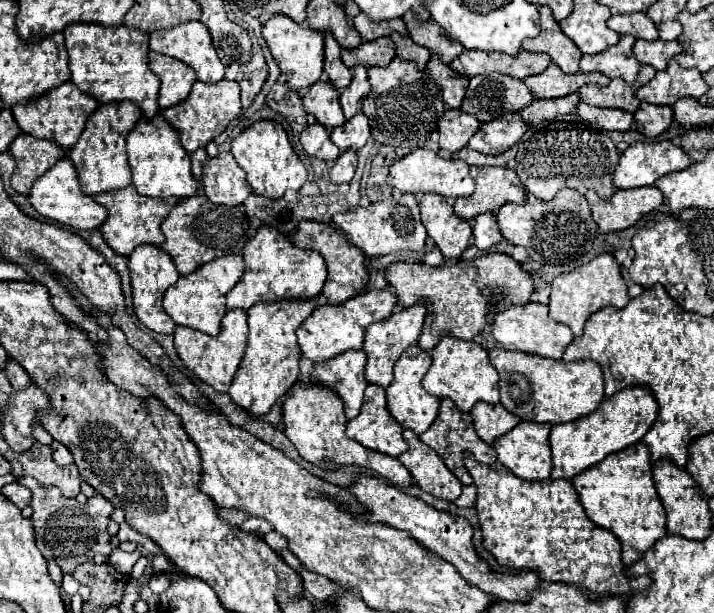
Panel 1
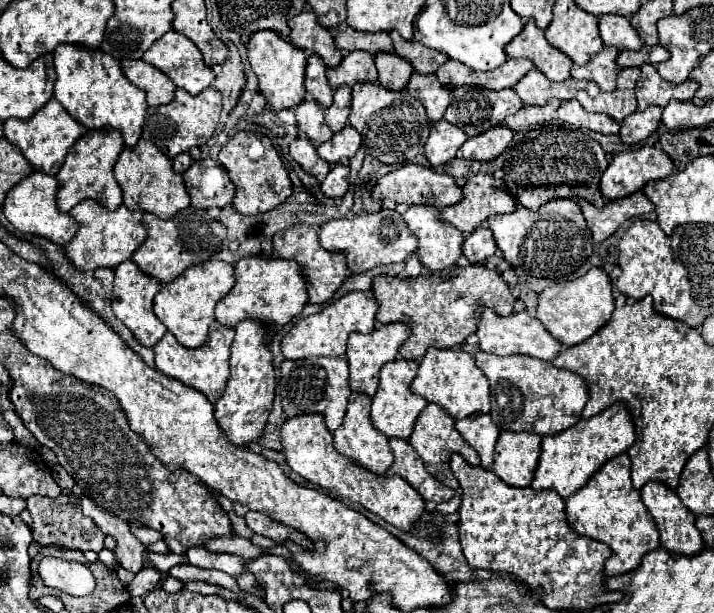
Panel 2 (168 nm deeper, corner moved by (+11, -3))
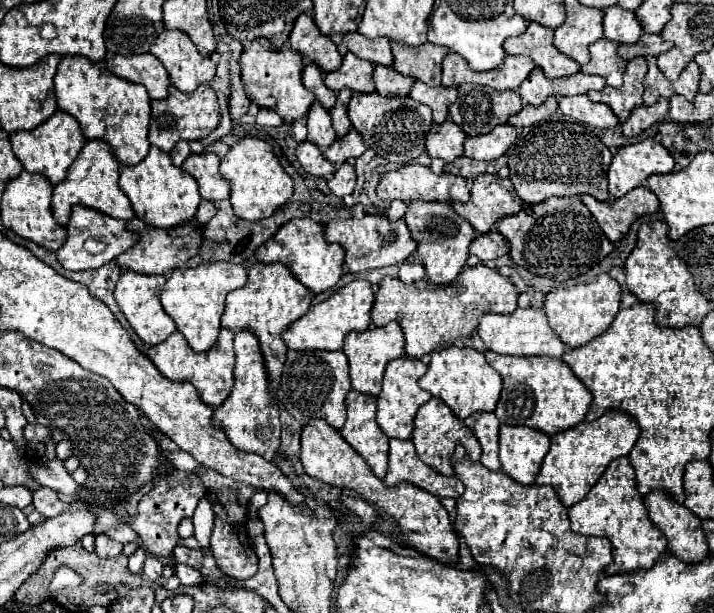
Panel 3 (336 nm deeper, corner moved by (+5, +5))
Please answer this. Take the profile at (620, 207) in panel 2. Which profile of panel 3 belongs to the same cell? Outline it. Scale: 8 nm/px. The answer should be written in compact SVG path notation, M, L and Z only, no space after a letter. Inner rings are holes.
M639 186L613 202L599 202L591 196L583 196L583 204L595 216L601 230L611 242L625 238L637 218L655 214L659 210L657 196L645 186Z

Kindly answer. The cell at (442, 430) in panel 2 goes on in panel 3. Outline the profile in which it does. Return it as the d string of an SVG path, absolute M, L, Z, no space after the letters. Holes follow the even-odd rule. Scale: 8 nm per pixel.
M431 398L423 408L417 410L413 424L415 424L415 428L413 428L411 440L413 440L413 444L415 444L417 456L419 456L429 468L437 470L439 474L443 474L443 476L453 476L451 456L453 456L453 450L455 450L457 442L461 442L461 444L467 448L467 452L469 452L469 456L471 456L473 460L479 460L479 456L481 456L481 446L479 446L477 438L475 438L475 436L469 436L471 432L467 430L467 426L465 426L459 418L453 416L453 412L449 410L449 406L447 406L443 400Z

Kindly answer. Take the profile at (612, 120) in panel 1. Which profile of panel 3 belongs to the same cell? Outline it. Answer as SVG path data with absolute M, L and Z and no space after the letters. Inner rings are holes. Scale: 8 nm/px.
M585 94L559 98L559 108L565 116L571 116L577 122L591 124L597 128L615 128L619 124L619 118L607 104L595 104Z

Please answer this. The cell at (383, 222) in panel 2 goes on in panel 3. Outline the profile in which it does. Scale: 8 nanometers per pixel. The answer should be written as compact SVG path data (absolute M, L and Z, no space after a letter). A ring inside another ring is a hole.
M365 214L361 220L355 220L355 218L331 220L325 226L325 240L343 246L345 268L347 268L347 272L353 272L353 274L373 270L373 268L391 266L391 264L401 264L417 248L417 244L411 240L411 234L409 234L407 224L403 220L391 222L385 216L371 216L371 214Z

